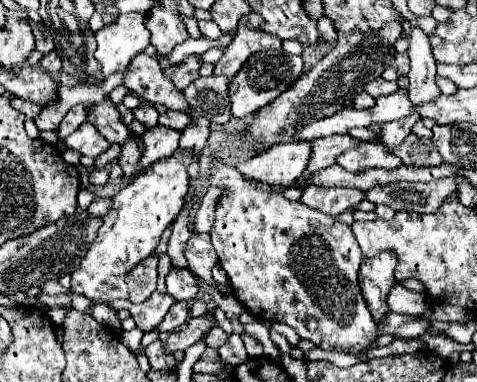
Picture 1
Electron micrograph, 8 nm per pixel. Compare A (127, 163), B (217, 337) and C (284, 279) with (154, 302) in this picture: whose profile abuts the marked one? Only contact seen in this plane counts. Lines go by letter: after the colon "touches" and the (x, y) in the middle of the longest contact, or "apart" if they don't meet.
A: apart
B: apart
C: apart

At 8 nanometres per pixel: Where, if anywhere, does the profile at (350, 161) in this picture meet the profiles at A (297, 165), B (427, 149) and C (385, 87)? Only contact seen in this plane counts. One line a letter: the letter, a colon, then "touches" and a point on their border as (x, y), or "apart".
A: apart
B: touches (396, 155)
C: apart

